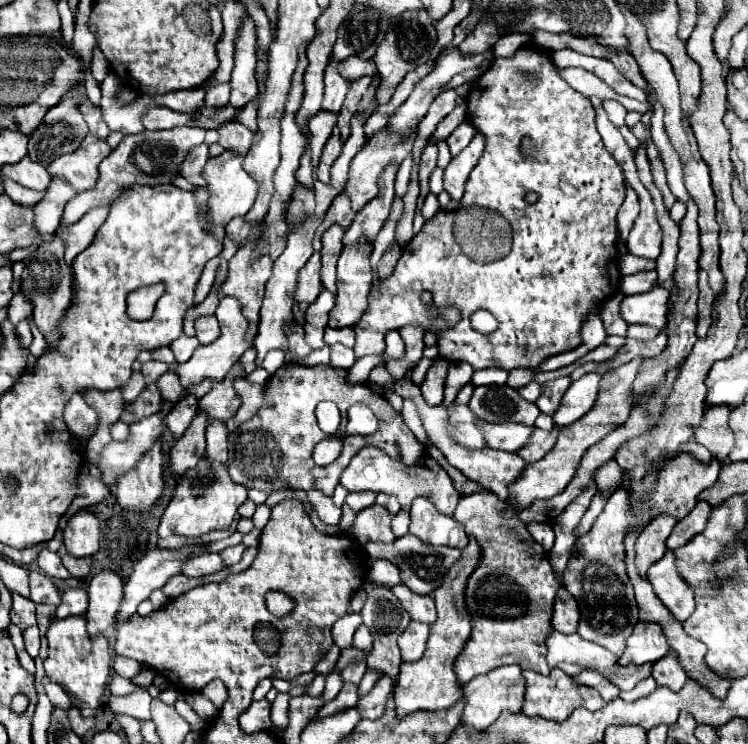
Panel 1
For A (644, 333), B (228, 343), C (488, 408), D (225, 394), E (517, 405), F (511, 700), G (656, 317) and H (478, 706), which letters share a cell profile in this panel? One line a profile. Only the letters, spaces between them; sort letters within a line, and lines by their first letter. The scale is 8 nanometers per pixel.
A
B
C E
D
F H
G

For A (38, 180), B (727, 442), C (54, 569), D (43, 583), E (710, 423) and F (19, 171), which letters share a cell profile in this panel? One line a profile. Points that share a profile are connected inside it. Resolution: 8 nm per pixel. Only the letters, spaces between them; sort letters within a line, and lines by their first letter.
A F
B E
C
D

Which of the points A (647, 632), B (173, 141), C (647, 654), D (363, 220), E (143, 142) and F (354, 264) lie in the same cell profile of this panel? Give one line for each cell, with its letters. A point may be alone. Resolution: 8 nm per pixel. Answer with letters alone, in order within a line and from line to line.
A C
B E
D
F

